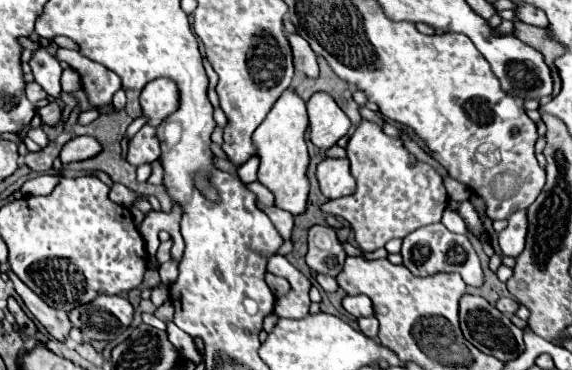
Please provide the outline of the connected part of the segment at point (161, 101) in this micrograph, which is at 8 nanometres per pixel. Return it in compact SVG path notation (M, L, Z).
M154 79L142 89L140 103L148 123L156 127L178 109L178 85L172 79Z

